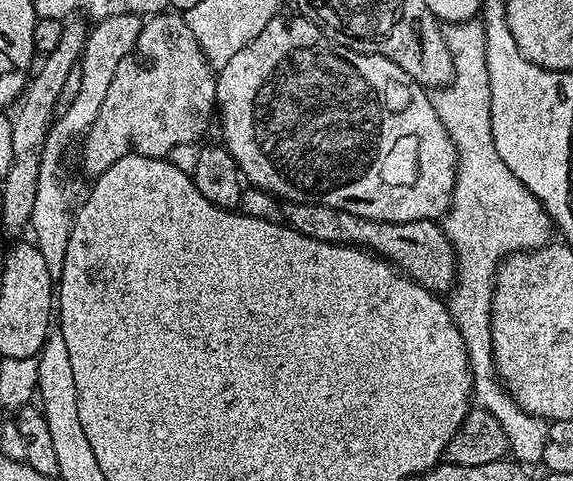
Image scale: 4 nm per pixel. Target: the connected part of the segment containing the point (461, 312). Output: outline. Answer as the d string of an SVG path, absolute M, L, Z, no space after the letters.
M481 22L449 24L445 36L454 58L454 80L435 90L432 98L436 117L440 117L458 154L454 196L444 216L446 235L454 246L454 256L458 258L458 273L448 295L448 306L466 342L470 372L474 375L473 406L483 407L492 413L492 417L496 417L496 421L500 421L504 437L508 437L509 454L517 462L538 465L544 457L550 423L520 409L502 386L501 379L495 376L490 302L494 296L494 275L507 255L515 251L535 251L537 247L551 242L550 214L536 196L524 189L520 177L504 165L500 153L496 153L496 145L492 141L488 61L484 57Z

